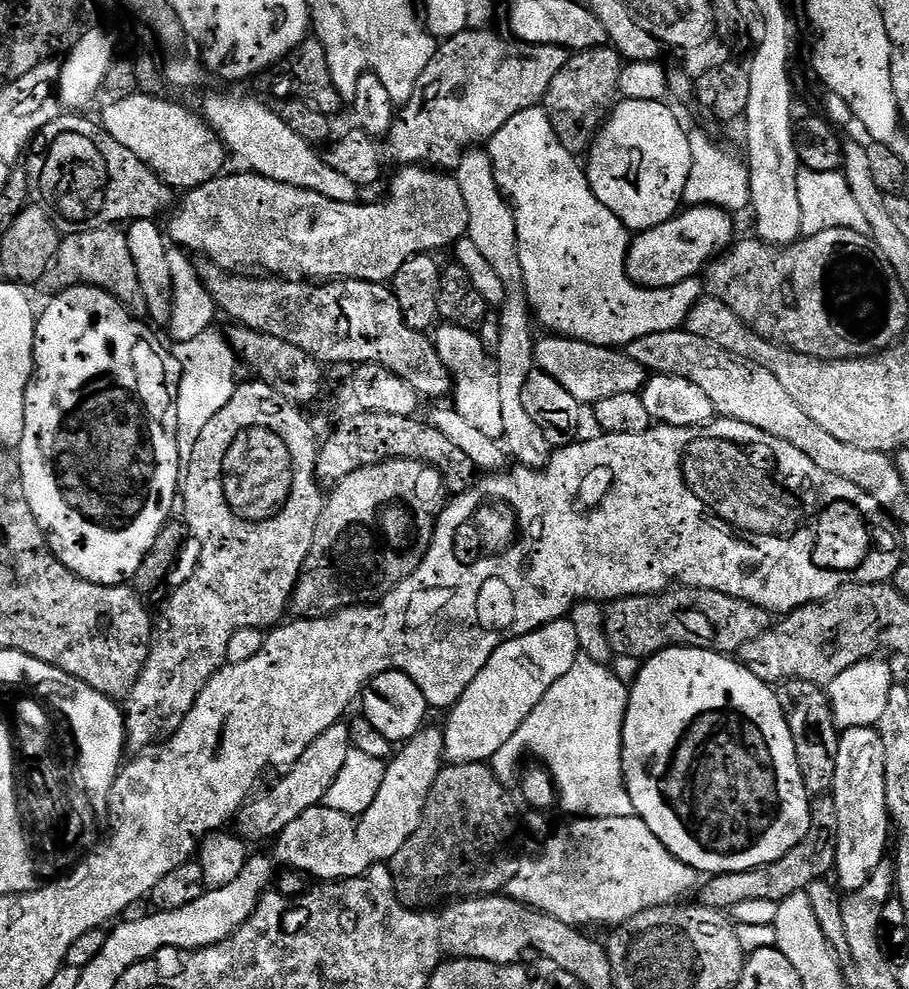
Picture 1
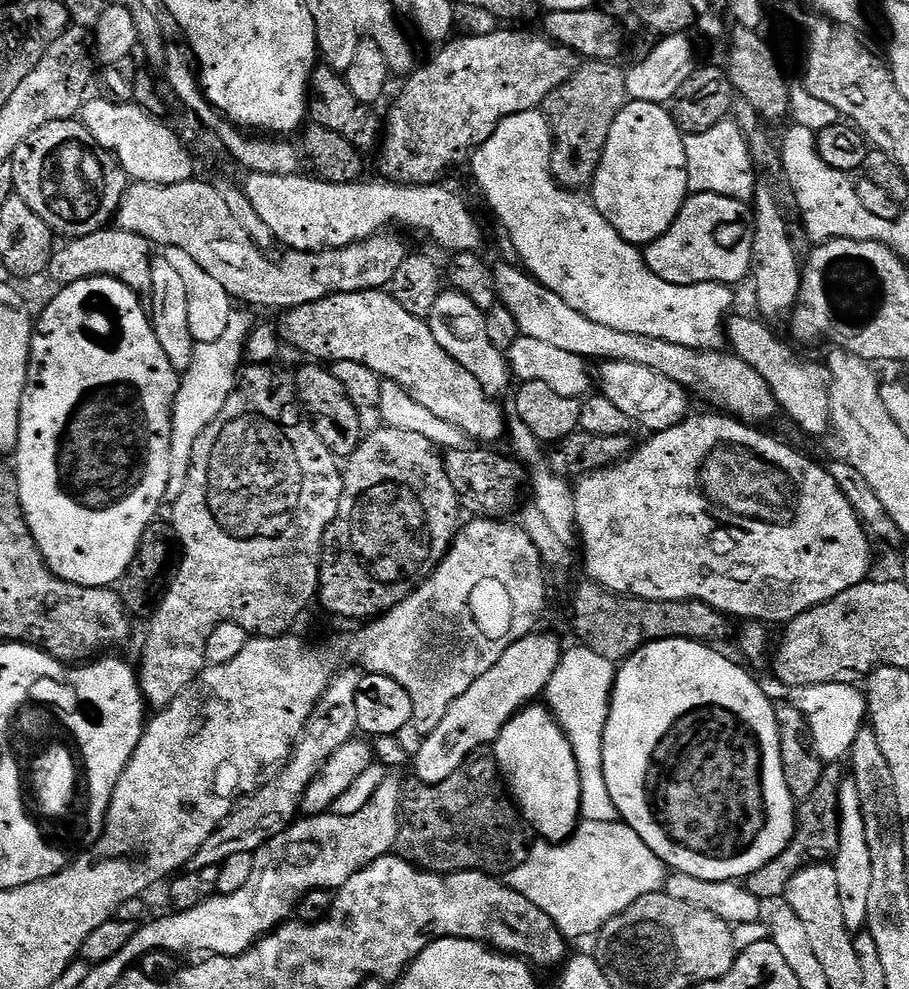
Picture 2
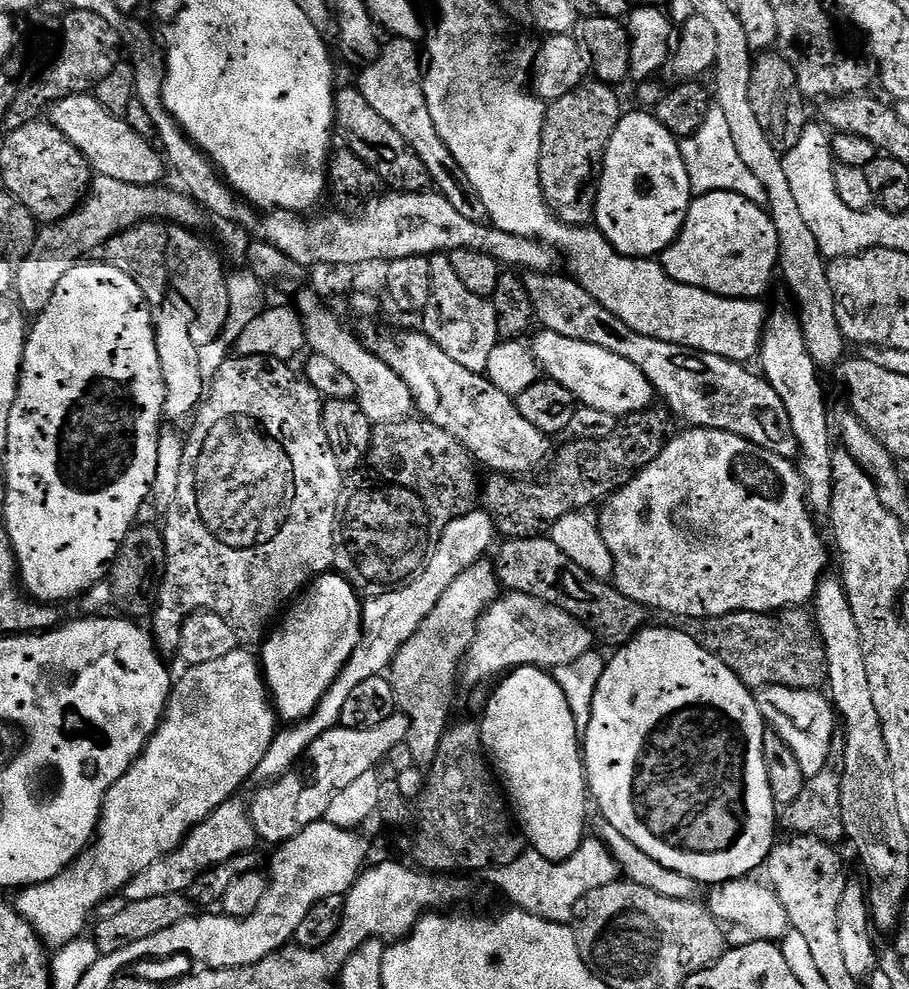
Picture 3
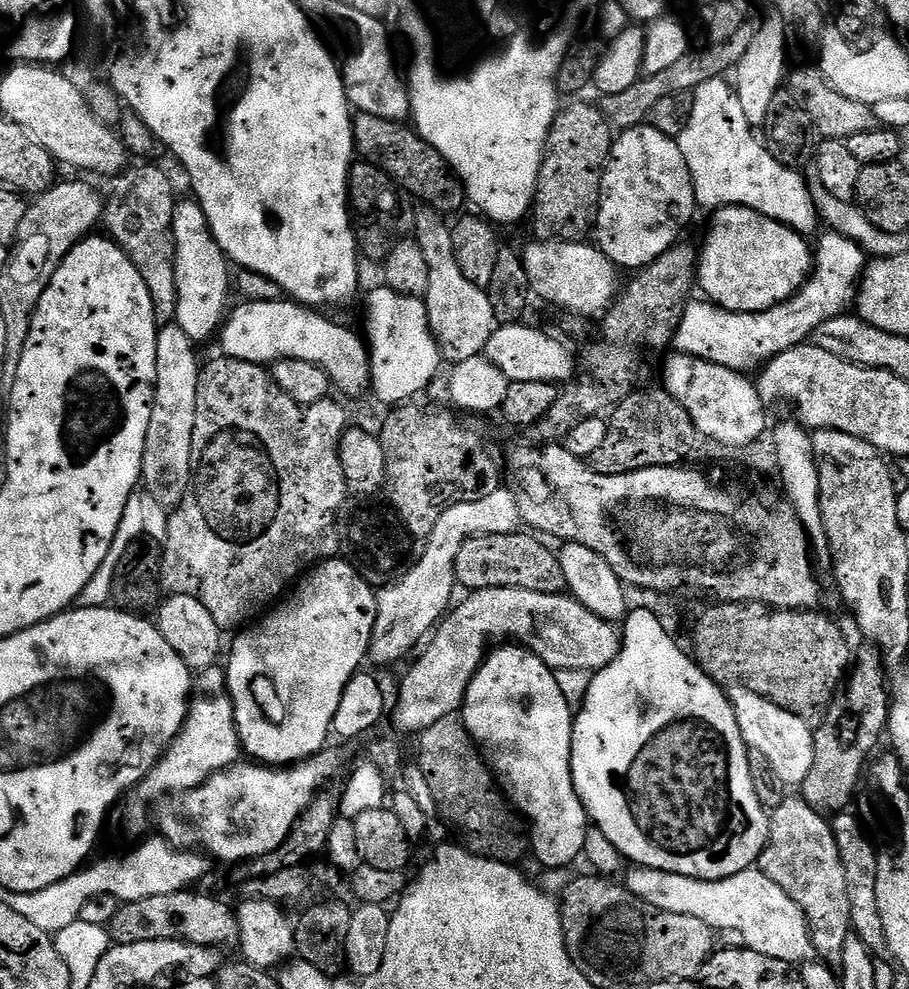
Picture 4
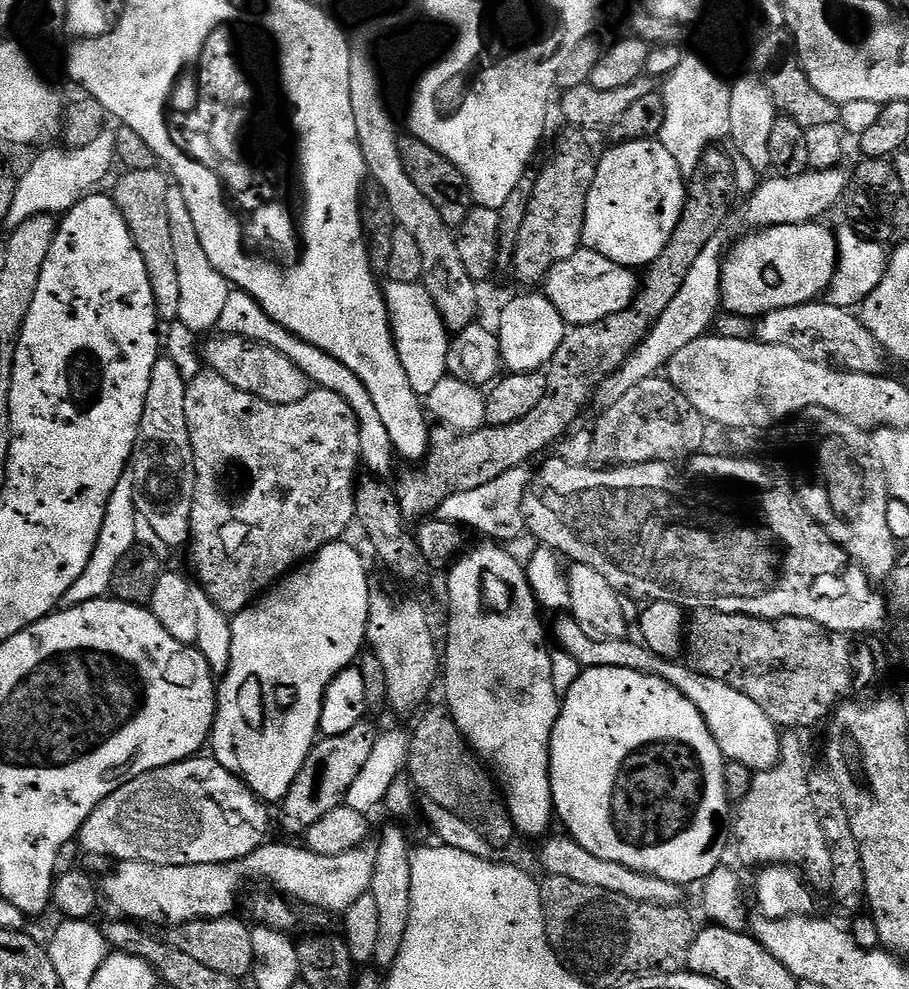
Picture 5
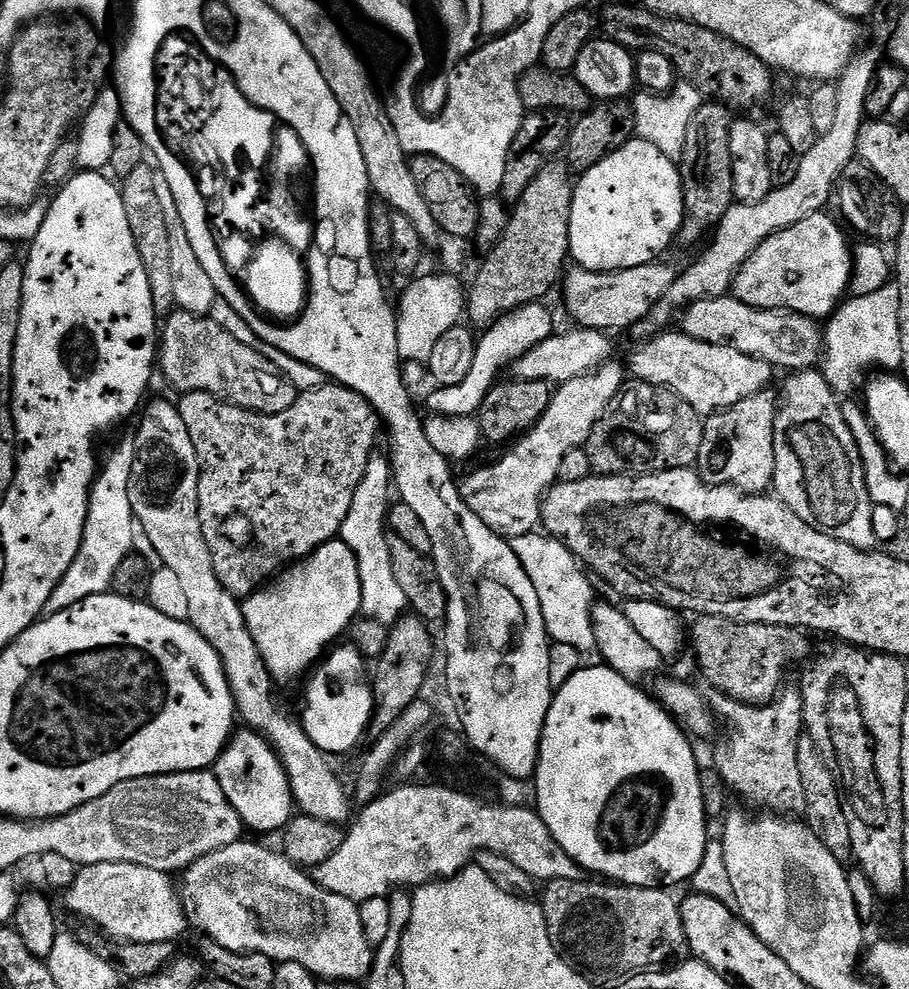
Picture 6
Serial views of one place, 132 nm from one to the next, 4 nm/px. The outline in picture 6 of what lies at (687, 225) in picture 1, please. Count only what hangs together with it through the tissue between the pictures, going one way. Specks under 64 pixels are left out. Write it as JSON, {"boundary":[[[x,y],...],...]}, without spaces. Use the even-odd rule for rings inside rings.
{"boundary":[[[817,214],[766,238],[738,270],[731,295],[755,308],[787,310],[813,318],[831,317],[849,291],[854,267],[854,252],[850,244],[848,248],[845,229],[833,220],[828,214]]]}

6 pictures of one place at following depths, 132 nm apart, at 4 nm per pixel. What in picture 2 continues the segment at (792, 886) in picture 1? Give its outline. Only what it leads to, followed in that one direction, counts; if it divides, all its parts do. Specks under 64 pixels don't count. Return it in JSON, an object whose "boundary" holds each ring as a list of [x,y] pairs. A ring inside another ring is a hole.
{"boundary":[[[836,762],[825,765],[824,775],[828,778],[818,782],[818,788],[799,805],[798,812],[802,819],[786,850],[782,850],[778,858],[766,862],[762,870],[754,870],[754,874],[746,878],[746,887],[750,890],[750,894],[754,894],[754,898],[758,898],[761,902],[776,899],[779,901],[790,886],[790,878],[794,878],[794,874],[798,874],[810,864],[826,864],[835,861],[840,849],[841,781],[830,780],[830,778],[841,774],[840,767],[842,766]]]}

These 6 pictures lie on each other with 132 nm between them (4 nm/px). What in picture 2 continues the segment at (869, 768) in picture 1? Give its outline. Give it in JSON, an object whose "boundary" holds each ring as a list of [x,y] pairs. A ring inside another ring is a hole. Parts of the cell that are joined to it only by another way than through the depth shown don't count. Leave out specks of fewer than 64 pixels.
{"boundary":[[[852,778],[845,779],[840,786],[840,849],[834,861],[838,874],[838,895],[842,901],[842,918],[846,918],[848,931],[856,934],[865,927],[869,909],[869,889],[873,881],[873,867],[866,842],[866,822],[858,786]]]}

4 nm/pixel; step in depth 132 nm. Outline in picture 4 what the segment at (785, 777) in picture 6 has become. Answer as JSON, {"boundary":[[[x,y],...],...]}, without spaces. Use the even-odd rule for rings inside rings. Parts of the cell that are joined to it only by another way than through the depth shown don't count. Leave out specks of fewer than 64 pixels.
{"boundary":[[[799,795],[784,798],[777,808],[771,809],[768,841],[758,867],[770,882],[778,882],[778,886],[798,902],[798,910],[802,910],[808,923],[813,953],[829,968],[839,969],[852,923],[850,901],[846,895],[846,870],[838,854],[838,842],[831,823]]]}

